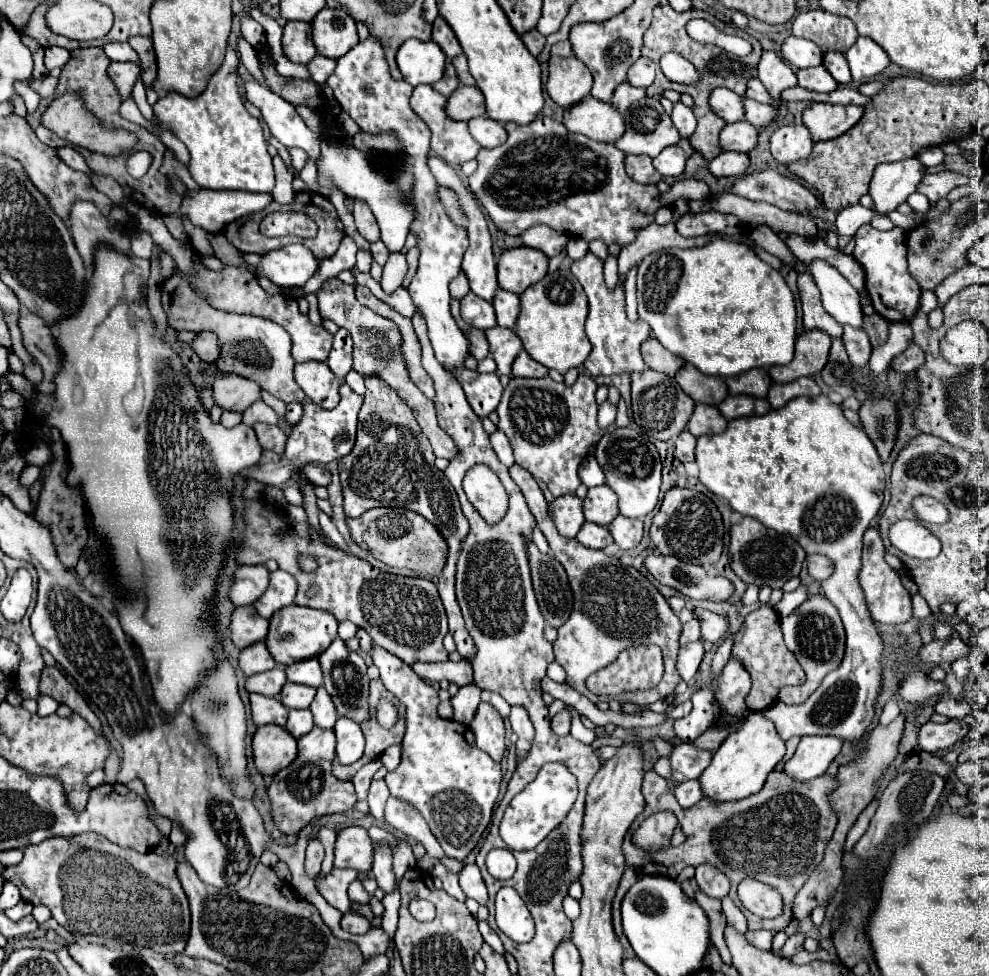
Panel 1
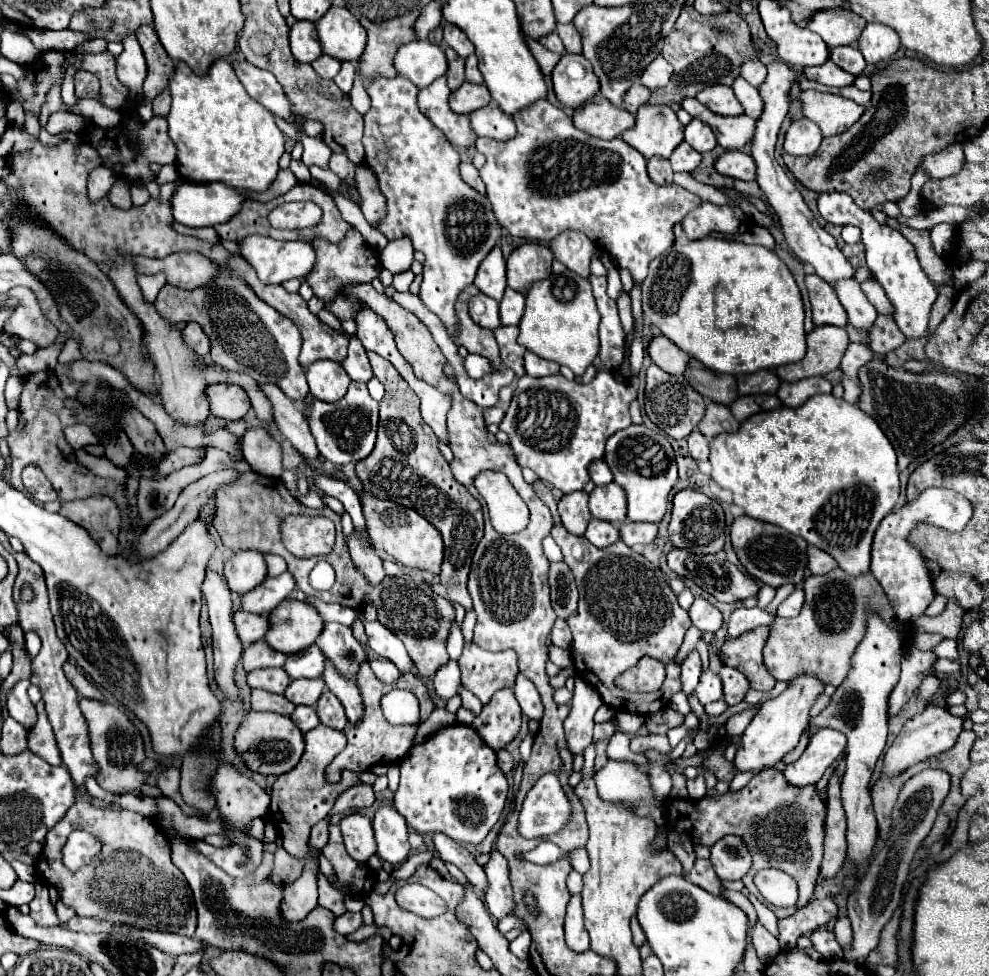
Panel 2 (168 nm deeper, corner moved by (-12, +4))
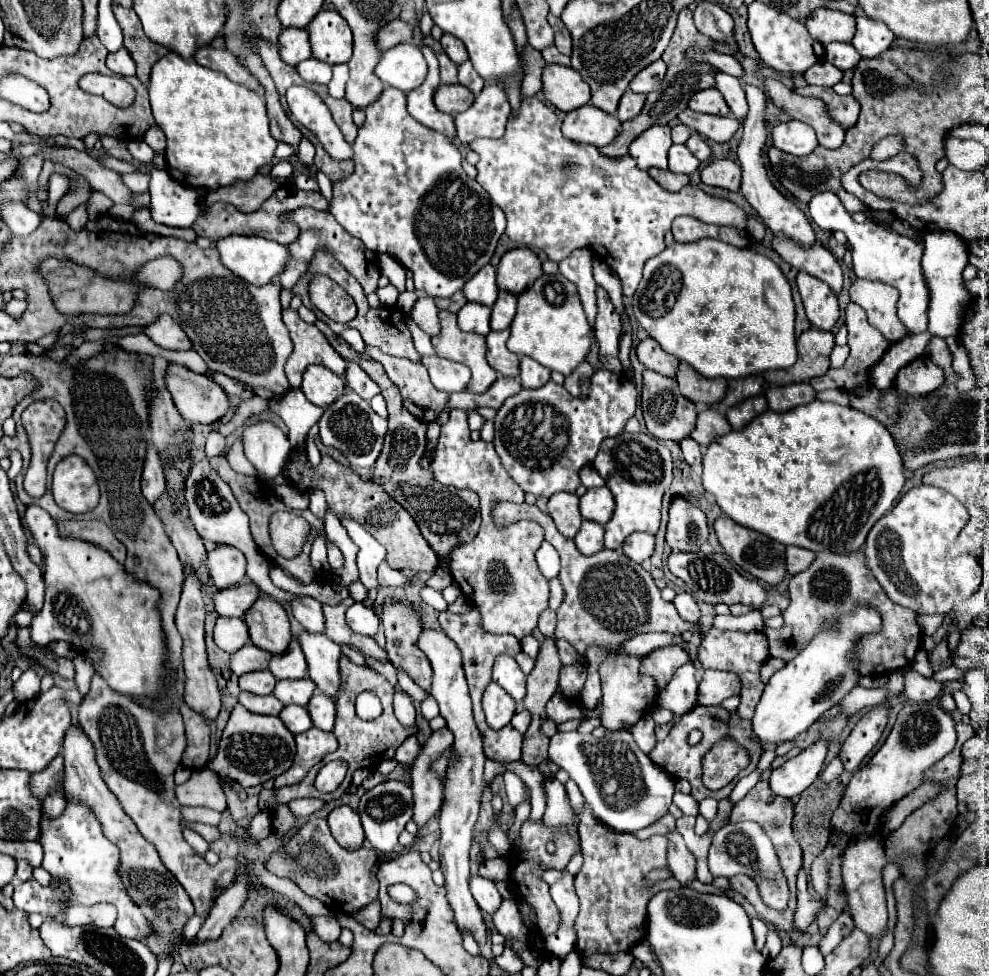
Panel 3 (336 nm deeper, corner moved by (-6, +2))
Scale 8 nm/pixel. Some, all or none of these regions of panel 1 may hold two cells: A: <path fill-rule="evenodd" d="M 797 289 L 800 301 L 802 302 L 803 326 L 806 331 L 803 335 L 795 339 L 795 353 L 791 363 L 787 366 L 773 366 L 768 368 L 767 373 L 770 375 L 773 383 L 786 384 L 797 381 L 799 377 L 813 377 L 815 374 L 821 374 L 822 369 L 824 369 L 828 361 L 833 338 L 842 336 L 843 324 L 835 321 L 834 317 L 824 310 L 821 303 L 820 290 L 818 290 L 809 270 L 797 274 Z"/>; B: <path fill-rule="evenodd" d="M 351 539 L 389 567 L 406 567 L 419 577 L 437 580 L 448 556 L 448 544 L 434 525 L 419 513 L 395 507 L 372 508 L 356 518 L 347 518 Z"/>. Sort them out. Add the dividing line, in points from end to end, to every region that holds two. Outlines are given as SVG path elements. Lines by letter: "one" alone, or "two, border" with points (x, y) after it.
A: two, border (806, 330), (824, 330), (832, 338)
B: one

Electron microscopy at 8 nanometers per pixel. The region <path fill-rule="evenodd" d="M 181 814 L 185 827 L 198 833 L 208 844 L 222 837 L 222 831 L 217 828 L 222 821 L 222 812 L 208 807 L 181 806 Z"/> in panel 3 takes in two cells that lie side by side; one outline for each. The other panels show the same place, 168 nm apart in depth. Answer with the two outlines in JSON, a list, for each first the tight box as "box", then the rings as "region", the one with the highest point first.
[{"box":[181,806,222,828],"region":[[[181,806],[183,822],[199,822],[217,828],[222,821],[222,812],[208,807],[185,807]]]},{"box":[184,821,222,843],"region":[[[188,821],[184,823],[185,827],[189,827],[191,831],[198,833],[202,836],[207,843],[212,843],[212,841],[218,841],[222,837],[222,831],[218,828],[214,828],[210,825],[205,825],[204,823],[191,822]]]}]

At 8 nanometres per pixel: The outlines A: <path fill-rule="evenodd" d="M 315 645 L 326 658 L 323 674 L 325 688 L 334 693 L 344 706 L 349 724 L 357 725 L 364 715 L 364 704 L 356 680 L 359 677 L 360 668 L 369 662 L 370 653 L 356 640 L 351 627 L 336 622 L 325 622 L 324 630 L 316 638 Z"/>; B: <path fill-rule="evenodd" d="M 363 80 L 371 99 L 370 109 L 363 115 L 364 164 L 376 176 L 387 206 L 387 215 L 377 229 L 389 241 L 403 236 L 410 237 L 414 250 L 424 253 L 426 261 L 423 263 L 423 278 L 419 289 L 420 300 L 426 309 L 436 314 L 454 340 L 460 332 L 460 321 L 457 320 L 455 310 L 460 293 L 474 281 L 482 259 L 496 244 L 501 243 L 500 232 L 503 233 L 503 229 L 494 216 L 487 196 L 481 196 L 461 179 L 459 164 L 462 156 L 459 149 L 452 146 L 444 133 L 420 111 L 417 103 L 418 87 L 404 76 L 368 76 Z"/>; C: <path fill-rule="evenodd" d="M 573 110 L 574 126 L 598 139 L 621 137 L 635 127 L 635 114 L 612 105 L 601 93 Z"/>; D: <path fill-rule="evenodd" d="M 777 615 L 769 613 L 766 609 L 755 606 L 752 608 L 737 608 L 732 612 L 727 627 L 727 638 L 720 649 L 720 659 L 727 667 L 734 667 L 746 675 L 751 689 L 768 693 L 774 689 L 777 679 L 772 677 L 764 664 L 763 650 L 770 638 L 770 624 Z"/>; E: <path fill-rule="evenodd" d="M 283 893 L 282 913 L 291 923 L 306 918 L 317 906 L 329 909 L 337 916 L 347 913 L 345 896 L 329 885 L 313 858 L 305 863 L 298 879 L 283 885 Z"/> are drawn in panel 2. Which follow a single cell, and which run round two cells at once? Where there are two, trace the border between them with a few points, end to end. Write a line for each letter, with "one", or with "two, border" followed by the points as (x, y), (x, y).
A: two, border (326, 659), (331, 662), (332, 666), (341, 676), (355, 682)
B: one
C: one
D: two, border (769, 626), (767, 624), (758, 625), (744, 631), (735, 638), (727, 638)
E: two, border (318, 871), (316, 881), (318, 905)

